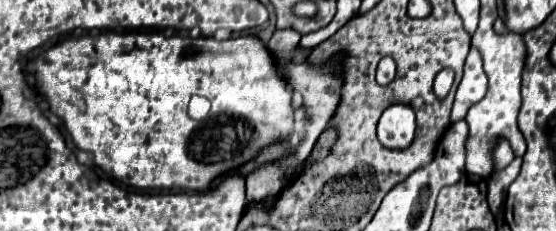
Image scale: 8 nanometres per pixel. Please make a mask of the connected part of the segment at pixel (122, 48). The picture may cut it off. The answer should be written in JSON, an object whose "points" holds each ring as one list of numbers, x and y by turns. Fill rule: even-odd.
{"points":[[116,31,86,35,86,37,80,37,80,39,78,37,68,37,68,39,60,41,58,45,54,45,52,49,48,49,44,55,38,55,32,63,28,63,28,71,36,73,40,93,48,99,50,109,58,117,62,117,62,121,64,121,72,141,76,143,76,147,82,149,82,151,92,151,94,153,94,163,102,171,106,171,108,175,112,175,114,179,118,179,118,181,122,181,130,187,204,191,204,189,210,187,210,183,216,177,220,177,228,171,236,171,238,167,242,167,250,159,256,159,264,147,286,141,288,137,294,135,292,89,288,89,288,83,282,77,278,65,276,65,274,53,254,35,232,37,232,39,224,39,224,41,218,41,214,37,190,37,190,35,186,35,186,37,180,37,180,35,166,37,162,33,116,33],[192,95,202,95,202,97,210,99,210,103,212,103,212,111,204,121,194,121,188,115,188,101,190,101]]}

